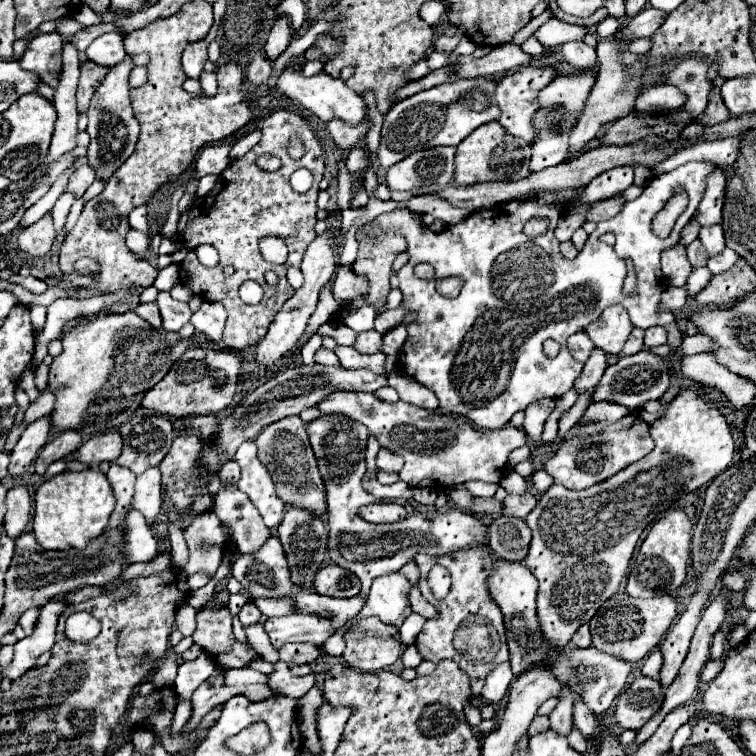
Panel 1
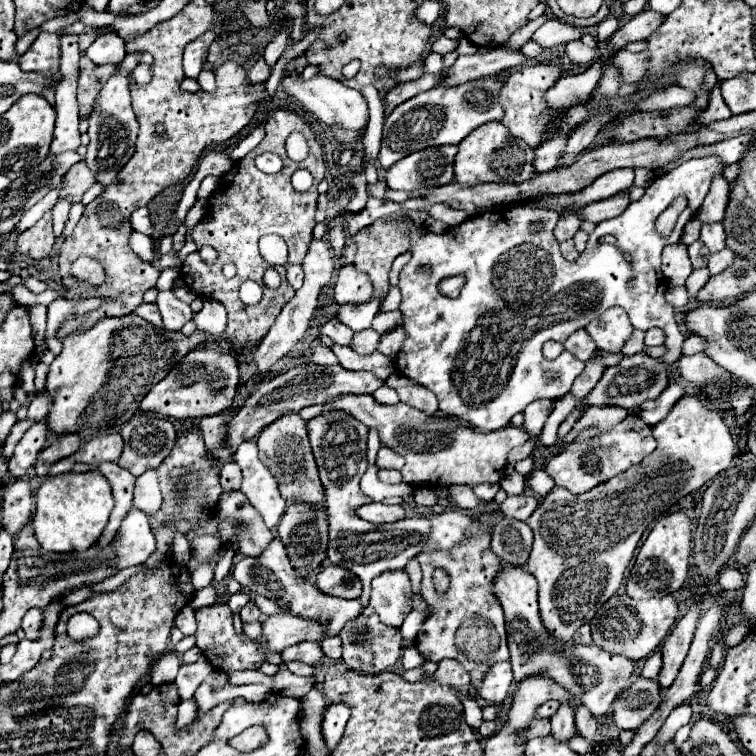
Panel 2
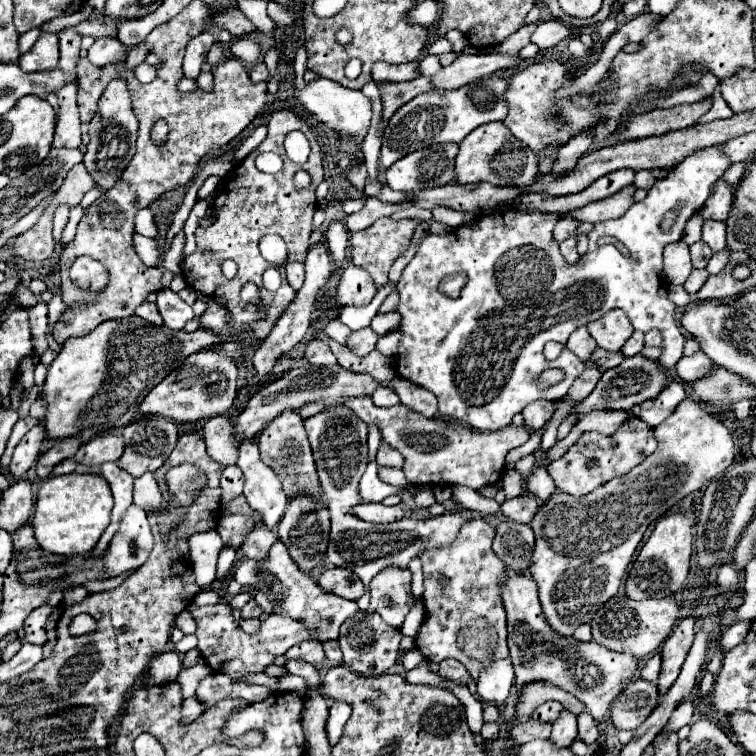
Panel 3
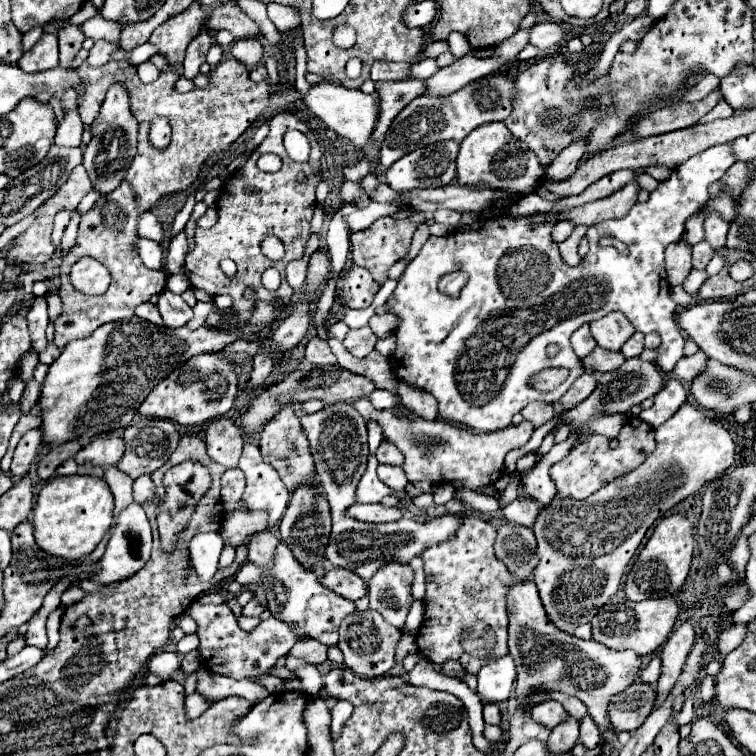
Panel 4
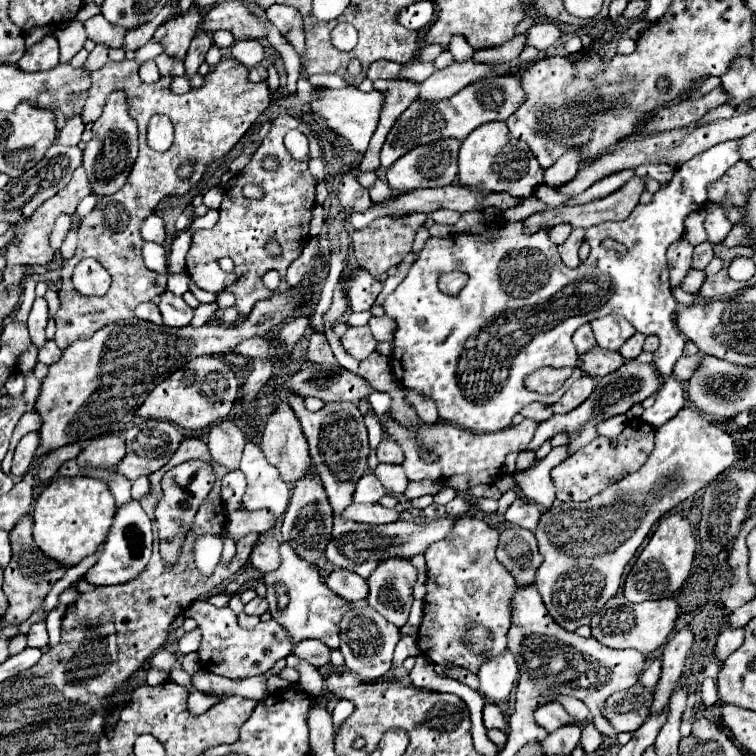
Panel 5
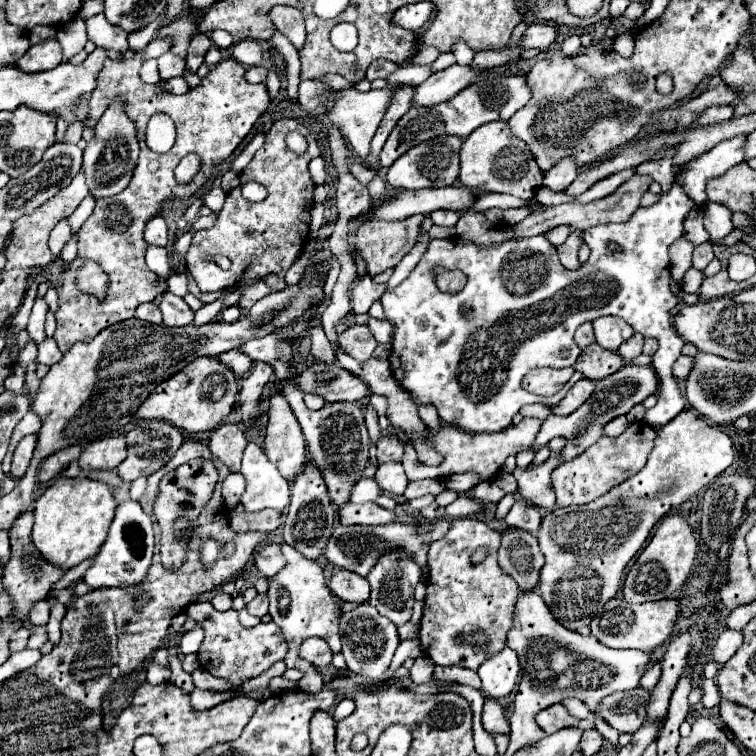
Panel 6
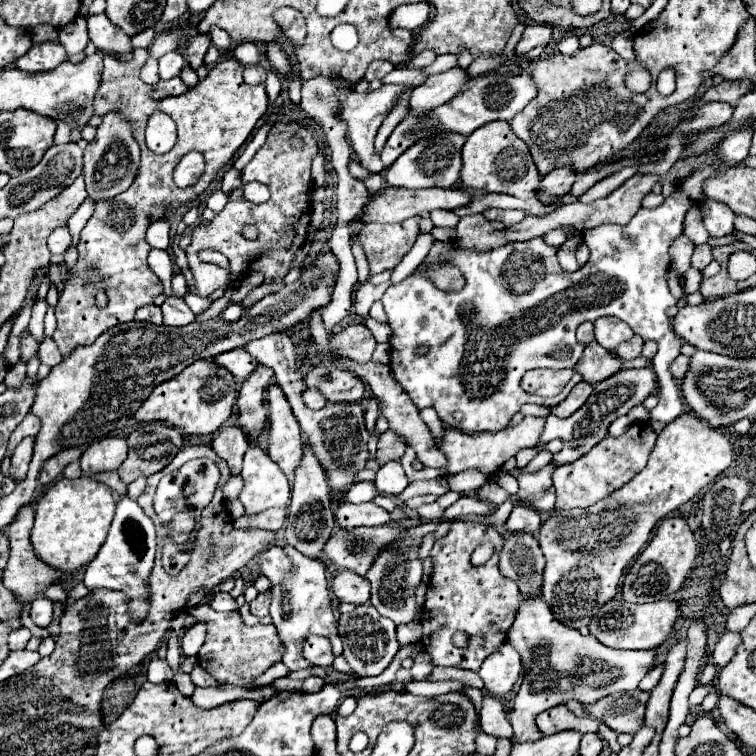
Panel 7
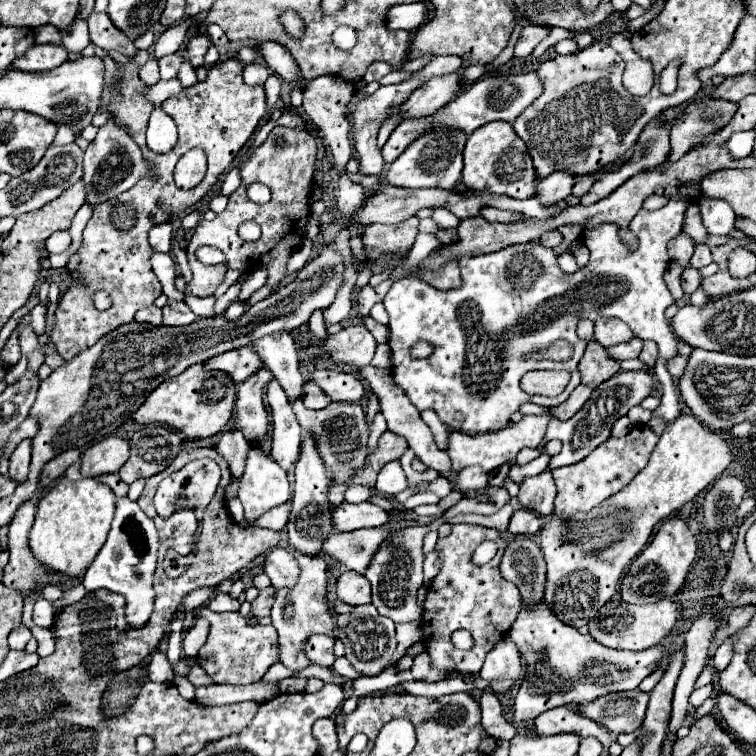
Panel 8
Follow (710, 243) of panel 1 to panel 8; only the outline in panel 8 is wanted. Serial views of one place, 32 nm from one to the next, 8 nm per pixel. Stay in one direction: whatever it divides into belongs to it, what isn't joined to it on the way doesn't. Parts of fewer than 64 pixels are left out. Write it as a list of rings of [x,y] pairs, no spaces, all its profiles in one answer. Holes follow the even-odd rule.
[[[702,196],[700,210],[702,210],[702,222],[704,222],[708,234],[724,236],[724,234],[730,234],[734,230],[736,214],[724,200]]]

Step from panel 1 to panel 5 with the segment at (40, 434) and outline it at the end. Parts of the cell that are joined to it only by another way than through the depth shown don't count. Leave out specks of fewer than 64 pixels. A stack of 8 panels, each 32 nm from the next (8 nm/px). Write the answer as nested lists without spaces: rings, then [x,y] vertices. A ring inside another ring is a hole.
[[[30,432],[30,434],[26,434],[26,436],[18,442],[18,446],[16,446],[16,450],[14,450],[14,460],[12,460],[12,474],[14,474],[14,476],[22,478],[22,476],[28,472],[30,464],[32,464],[34,458],[36,458],[38,446],[40,446],[40,436],[38,436],[38,432]]]

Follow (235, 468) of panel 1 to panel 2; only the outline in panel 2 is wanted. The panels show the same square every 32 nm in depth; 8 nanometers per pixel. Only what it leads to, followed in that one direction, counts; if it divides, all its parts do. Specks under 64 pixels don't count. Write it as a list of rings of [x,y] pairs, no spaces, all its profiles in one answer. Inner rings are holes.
[[[236,462],[222,464],[220,484],[222,484],[222,490],[224,492],[228,492],[228,490],[240,490],[240,480],[242,480],[242,474],[240,474]]]

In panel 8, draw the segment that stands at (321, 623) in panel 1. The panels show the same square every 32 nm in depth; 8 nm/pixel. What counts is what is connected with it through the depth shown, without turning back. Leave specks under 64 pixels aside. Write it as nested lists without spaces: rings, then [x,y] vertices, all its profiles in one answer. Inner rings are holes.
[[[208,606],[194,610],[194,616],[210,622],[210,634],[198,652],[198,664],[208,672],[214,684],[254,684],[272,664],[278,662],[278,636],[272,624],[250,626],[240,612],[212,612]]]

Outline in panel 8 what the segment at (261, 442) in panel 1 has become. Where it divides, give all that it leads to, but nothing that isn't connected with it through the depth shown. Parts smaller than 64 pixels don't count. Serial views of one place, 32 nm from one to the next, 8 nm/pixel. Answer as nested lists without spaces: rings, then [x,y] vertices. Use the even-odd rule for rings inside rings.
[[[276,380],[268,384],[266,390],[268,404],[272,410],[272,448],[270,456],[284,468],[286,472],[294,470],[294,464],[300,456],[302,432],[300,424],[292,412],[292,406]]]

